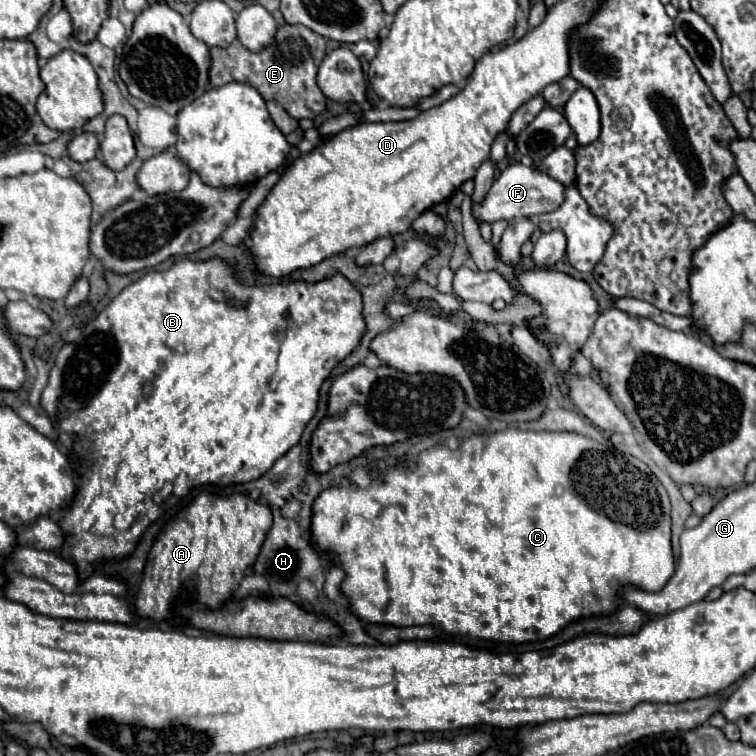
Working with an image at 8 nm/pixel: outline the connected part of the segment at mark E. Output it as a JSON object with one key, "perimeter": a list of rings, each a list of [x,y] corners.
{"perimeter":[[[285,24],[277,30],[275,42],[261,50],[259,54],[249,52],[239,40],[235,40],[227,48],[211,48],[211,70],[209,78],[213,86],[223,86],[229,82],[243,82],[253,86],[265,100],[277,100],[291,118],[315,118],[325,112],[327,98],[319,90],[315,82],[317,68],[327,54],[325,40],[313,30],[301,24]]]}

